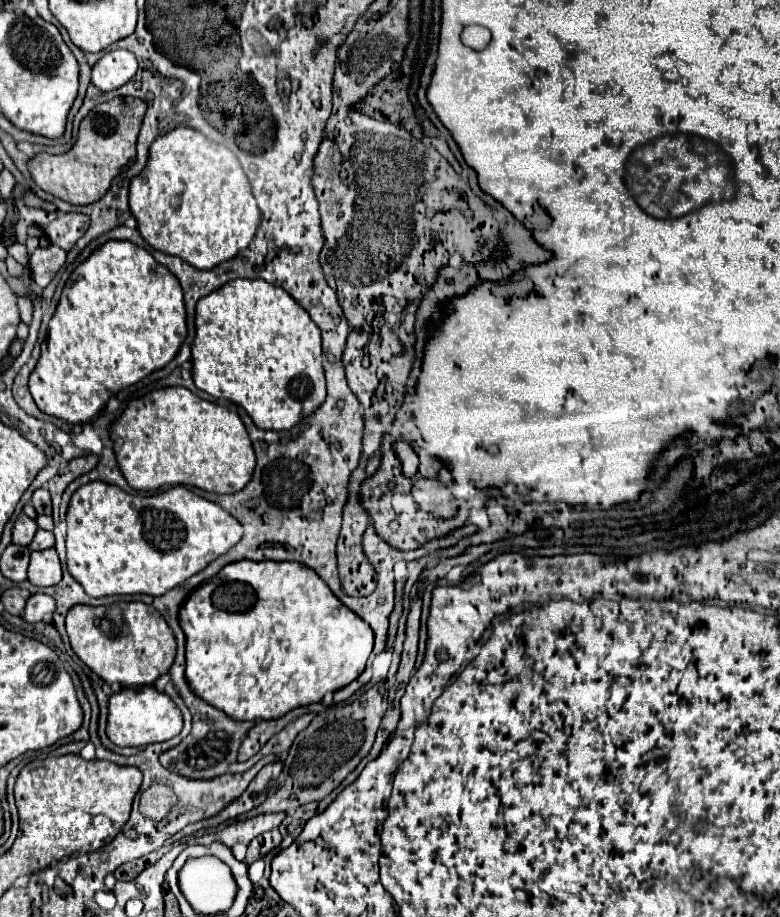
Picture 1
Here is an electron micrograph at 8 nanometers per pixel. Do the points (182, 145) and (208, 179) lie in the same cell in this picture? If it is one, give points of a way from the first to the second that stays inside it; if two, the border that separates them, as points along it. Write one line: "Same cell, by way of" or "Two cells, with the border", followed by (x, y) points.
Same cell, by way of (199, 158)

